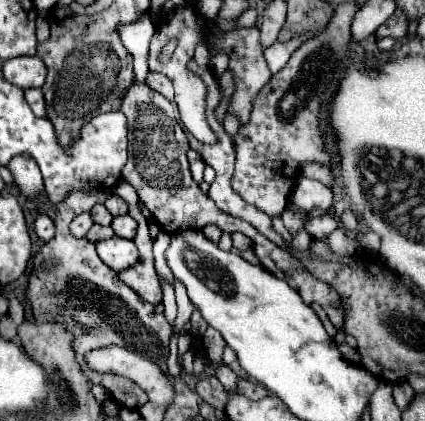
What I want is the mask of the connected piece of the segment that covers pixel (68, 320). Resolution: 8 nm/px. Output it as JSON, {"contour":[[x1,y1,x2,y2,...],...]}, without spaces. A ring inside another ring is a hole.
{"contour":[[70,190,62,204,38,200,38,212,48,214,56,224,56,234,46,242,34,258,34,270,26,288,36,322,56,322,74,336,76,358,98,348,98,344,120,344,136,354,156,362,167,372,168,342,172,326,164,314,156,314,154,306,138,298,134,290,124,286,116,272,108,268,96,254,96,248,86,238,74,238,68,230,74,216,88,212,94,204,104,204,108,190],[88,328,88,330,82,330]]}

